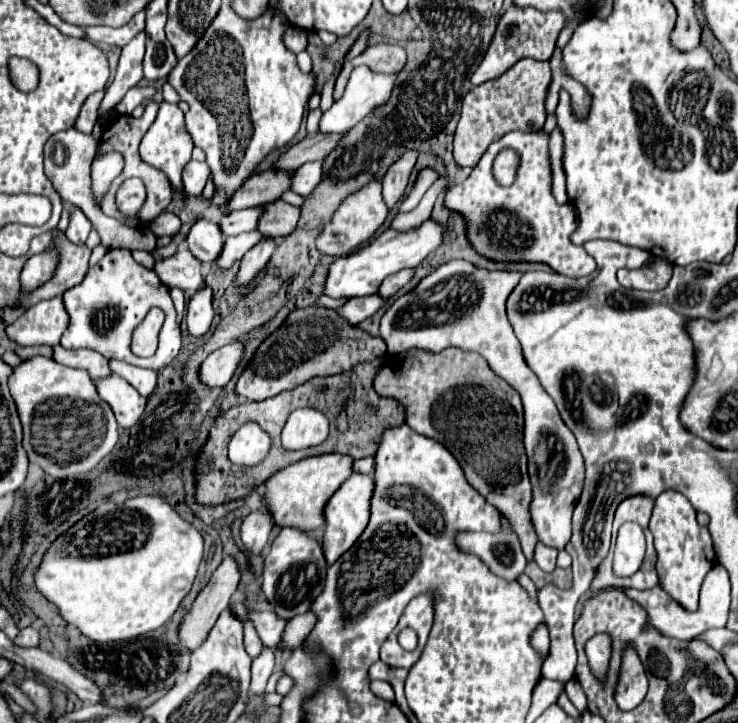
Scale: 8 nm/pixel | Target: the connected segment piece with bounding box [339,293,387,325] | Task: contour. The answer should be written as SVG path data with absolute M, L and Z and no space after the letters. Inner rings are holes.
M379 293L367 295L367 297L355 297L355 299L349 299L349 301L339 309L339 313L341 313L351 325L359 325L359 323L365 321L367 317L375 315L385 303L387 303L387 297L381 297Z

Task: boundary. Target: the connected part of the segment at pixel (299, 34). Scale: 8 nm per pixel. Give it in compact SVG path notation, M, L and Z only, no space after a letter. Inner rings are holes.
M289 27L283 35L283 43L291 53L301 53L307 47L307 31L299 27Z

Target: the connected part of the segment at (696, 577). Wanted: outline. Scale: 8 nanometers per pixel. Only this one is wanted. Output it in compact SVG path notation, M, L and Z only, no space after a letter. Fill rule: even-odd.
M663 491L655 501L649 531L655 537L659 587L667 591L677 603L681 603L687 611L697 611L701 583L705 575L717 565L717 555L707 527L701 527L697 523L695 509L687 501L687 497L679 495L679 491Z

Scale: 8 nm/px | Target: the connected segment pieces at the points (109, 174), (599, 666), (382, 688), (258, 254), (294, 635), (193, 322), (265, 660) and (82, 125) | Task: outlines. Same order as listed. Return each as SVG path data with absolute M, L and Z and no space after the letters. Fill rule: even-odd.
M105 153L93 161L91 179L93 179L95 203L97 199L103 197L103 193L109 189L111 181L121 173L121 169L123 169L123 157L119 157L117 153Z
M603 635L603 637L593 637L587 645L585 645L585 651L587 651L587 657L589 657L589 665L591 665L591 671L599 677L605 675L607 671L607 663L609 663L609 655L611 655L611 643L609 643L609 637Z
M371 681L371 691L385 699L385 701L395 701L395 695L393 695L393 687L387 683L387 681Z
M267 237L265 241L255 245L251 251L247 251L247 255L241 259L241 267L235 275L235 287L245 287L259 273L263 273L273 251L275 251L275 239L273 237Z
M313 611L297 615L295 619L289 619L285 635L283 635L283 647L295 649L311 633L311 627L315 627L315 613Z
M199 289L187 305L187 331L191 337L203 337L209 333L213 321L213 299L211 289Z
M263 647L263 651L259 653L259 657L253 659L253 679L251 679L251 687L249 693L251 695L259 695L265 691L267 679L273 673L273 665L275 665L275 651Z
M97 91L93 95L89 95L79 111L79 117L75 119L75 129L83 131L83 133L91 133L95 123L97 123L97 107L103 99L103 91Z

